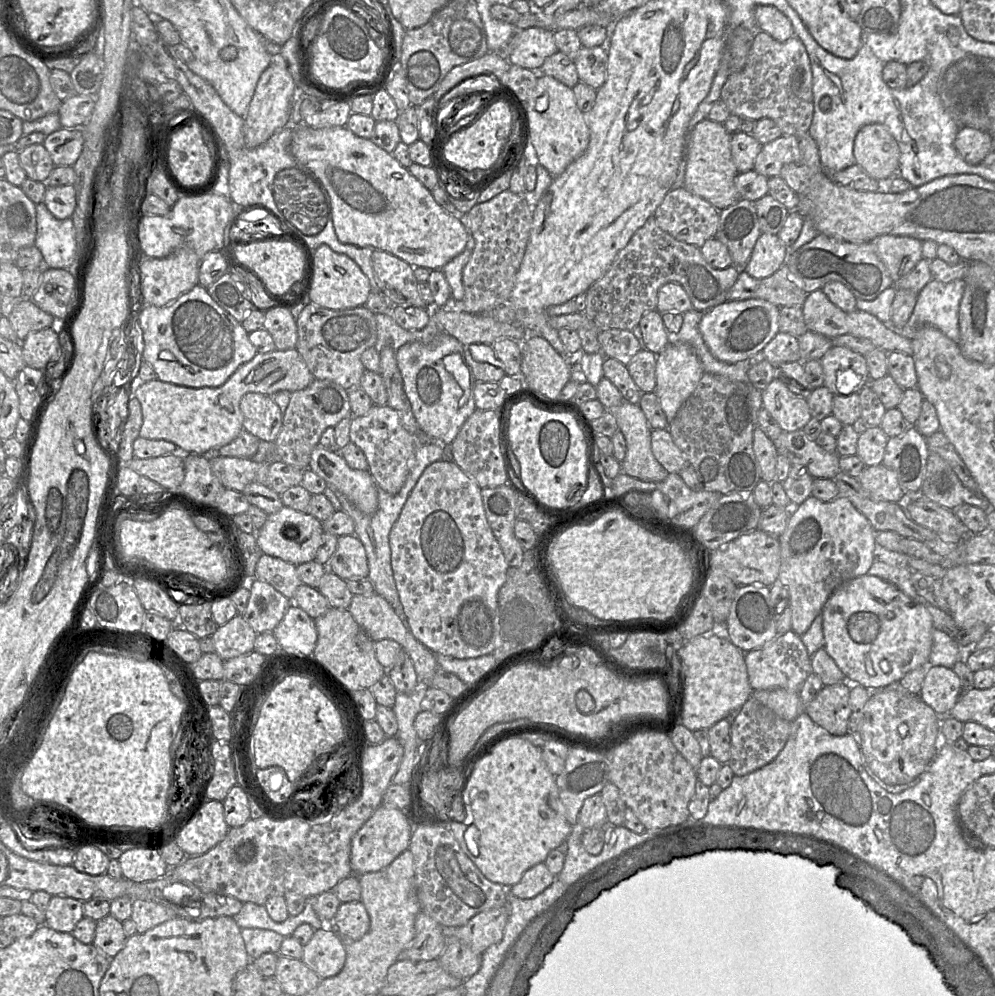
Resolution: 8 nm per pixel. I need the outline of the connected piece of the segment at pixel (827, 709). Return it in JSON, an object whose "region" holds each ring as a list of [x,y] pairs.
{"region":[[[843,682],[824,685],[816,697],[805,706],[805,713],[818,726],[832,735],[848,733],[851,714],[850,689]]]}

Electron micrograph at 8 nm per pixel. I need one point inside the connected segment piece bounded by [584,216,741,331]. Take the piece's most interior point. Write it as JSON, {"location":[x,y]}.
{"location":[652,258]}

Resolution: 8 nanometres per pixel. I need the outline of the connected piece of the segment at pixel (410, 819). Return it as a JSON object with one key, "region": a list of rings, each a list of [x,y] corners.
{"region":[[[382,804],[352,838],[350,864],[353,874],[380,871],[389,866],[402,852],[409,849],[416,819],[408,811]]]}

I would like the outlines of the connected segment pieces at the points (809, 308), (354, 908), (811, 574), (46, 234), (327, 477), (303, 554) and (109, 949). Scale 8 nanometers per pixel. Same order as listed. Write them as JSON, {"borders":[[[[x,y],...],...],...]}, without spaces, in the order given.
{"borders":[[[[816,290],[808,294],[802,307],[804,321],[808,331],[824,335],[830,339],[837,336],[849,334],[861,338],[869,339],[877,348],[884,351],[899,351],[910,356],[913,355],[911,338],[902,335],[900,331],[890,325],[884,324],[876,316],[861,311],[859,309],[853,312],[845,312],[833,304],[822,290]]],[[[361,901],[341,903],[332,921],[341,938],[359,940],[370,928],[369,914]]],[[[812,495],[799,506],[790,510],[790,517],[784,533],[778,537],[781,552],[781,566],[778,582],[785,586],[790,595],[792,631],[801,636],[821,613],[830,595],[844,582],[868,574],[878,556],[876,531],[870,521],[846,497],[837,497],[822,502]]],[[[44,202],[36,204],[35,246],[44,258],[44,267],[72,270],[77,261],[75,226],[72,218],[59,220]]],[[[318,444],[311,452],[308,468],[363,513],[377,511],[377,484],[372,475],[367,470],[350,468],[339,452],[330,452]]],[[[283,506],[277,512],[268,515],[265,524],[255,532],[255,537],[263,554],[299,565],[315,560],[323,534],[322,522],[313,515]]],[[[111,914],[96,922],[93,945],[107,957],[113,958],[124,947],[127,939],[122,922]]]]}

